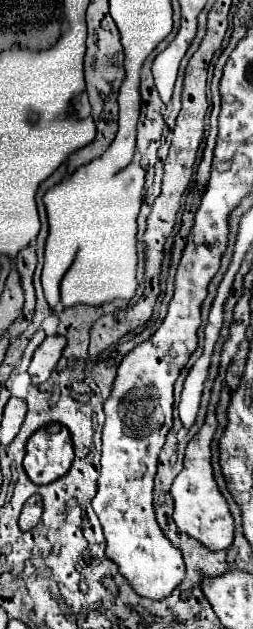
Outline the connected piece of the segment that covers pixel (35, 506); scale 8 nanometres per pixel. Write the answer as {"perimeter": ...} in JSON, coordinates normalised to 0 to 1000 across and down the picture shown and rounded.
{"perimeter":[[[126,787],[79,816],[79,841],[87,844],[119,844],[126,838],[142,838],[142,831],[166,822],[166,790],[158,787]]]}

